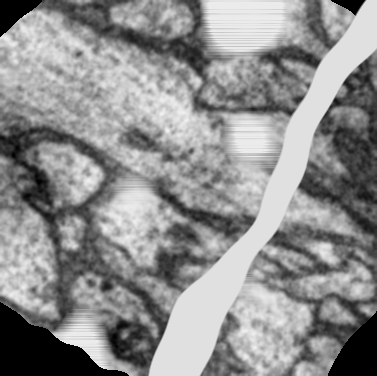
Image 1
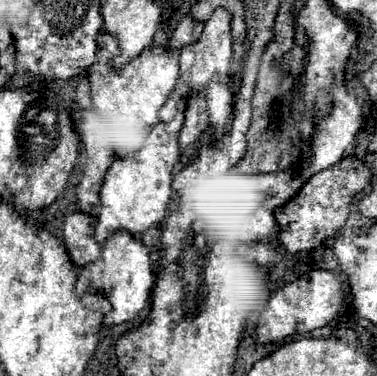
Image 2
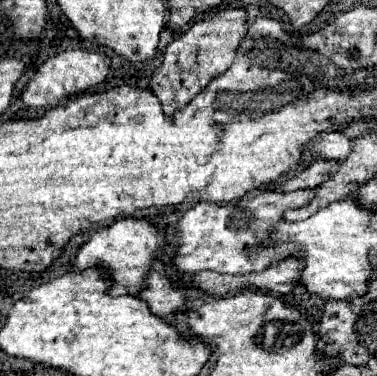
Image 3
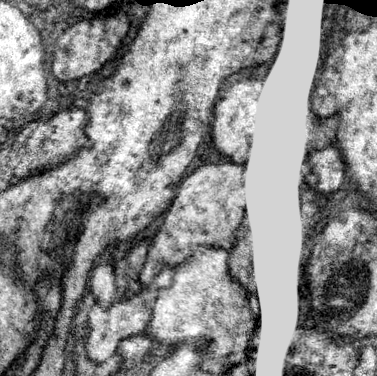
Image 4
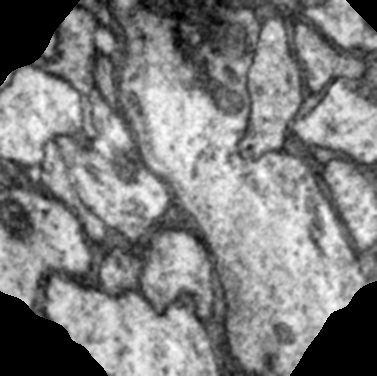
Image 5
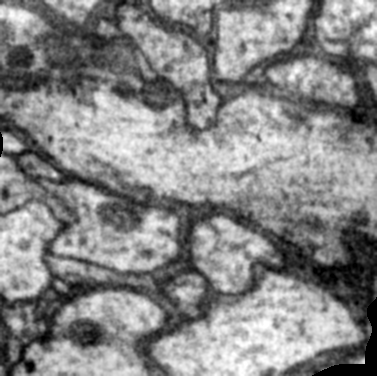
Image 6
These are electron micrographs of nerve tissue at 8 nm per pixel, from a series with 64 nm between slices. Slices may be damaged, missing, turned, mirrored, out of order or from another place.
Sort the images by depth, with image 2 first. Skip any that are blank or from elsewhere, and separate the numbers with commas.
2, 4, 1, 3, 5, 6

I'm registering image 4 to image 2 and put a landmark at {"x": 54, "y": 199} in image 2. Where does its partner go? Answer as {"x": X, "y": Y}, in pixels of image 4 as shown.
{"x": 345, "y": 207}

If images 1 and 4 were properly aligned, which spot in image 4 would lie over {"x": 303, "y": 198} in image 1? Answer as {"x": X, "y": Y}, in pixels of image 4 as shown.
{"x": 75, "y": 250}

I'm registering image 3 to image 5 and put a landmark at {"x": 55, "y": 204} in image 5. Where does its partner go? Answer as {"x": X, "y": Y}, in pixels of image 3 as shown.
{"x": 269, "y": 295}

